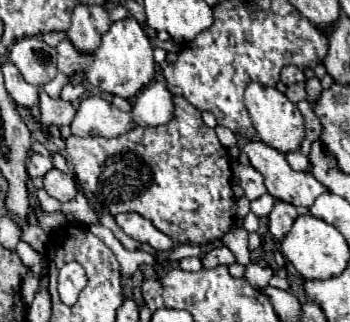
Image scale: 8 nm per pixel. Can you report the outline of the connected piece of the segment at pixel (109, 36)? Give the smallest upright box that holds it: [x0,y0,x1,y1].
[74,18,156,100]

